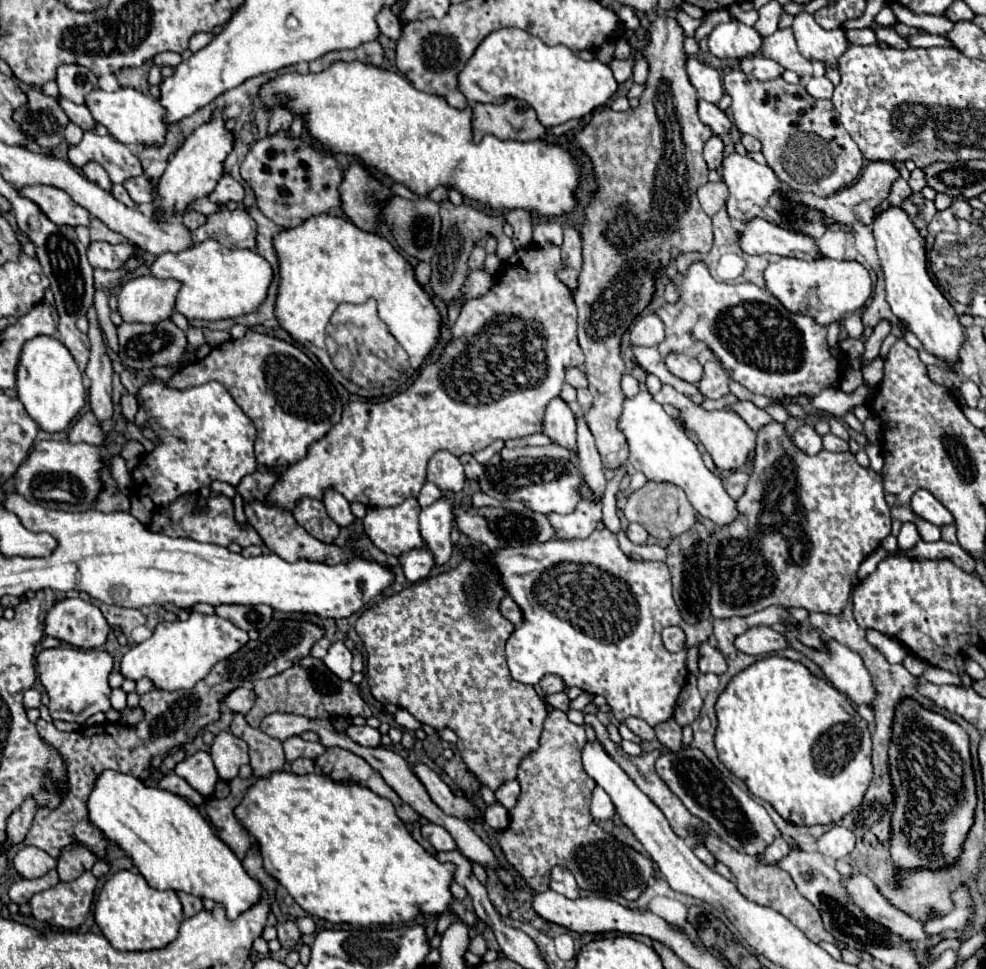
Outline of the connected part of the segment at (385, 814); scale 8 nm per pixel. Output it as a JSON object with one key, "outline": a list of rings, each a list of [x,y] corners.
{"outline":[[[284,769],[272,771],[246,789],[234,815],[258,847],[266,873],[286,887],[292,899],[310,915],[330,923],[388,925],[408,923],[422,911],[440,915],[450,909],[452,893],[448,885],[454,865],[438,863],[434,855],[426,853],[396,817],[394,805],[358,781],[334,781],[324,773],[296,775]]]}

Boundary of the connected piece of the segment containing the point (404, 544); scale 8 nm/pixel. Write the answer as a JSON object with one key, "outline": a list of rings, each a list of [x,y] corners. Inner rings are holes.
{"outline":[[[406,499],[396,507],[370,507],[362,519],[370,541],[384,553],[400,557],[412,549],[428,549],[418,529],[420,505],[416,499]]]}

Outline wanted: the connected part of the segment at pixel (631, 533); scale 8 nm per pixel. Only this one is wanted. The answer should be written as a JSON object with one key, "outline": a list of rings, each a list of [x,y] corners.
{"outline":[[[630,523],[626,529],[626,535],[632,543],[646,543],[648,541],[648,531],[640,523]]]}

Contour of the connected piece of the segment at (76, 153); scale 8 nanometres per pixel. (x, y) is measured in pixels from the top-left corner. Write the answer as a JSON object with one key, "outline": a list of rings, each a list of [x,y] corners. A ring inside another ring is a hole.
{"outline":[[[84,131],[84,139],[68,147],[68,159],[78,169],[88,161],[98,161],[108,171],[112,183],[124,183],[142,173],[140,159],[124,143],[94,131]]]}

